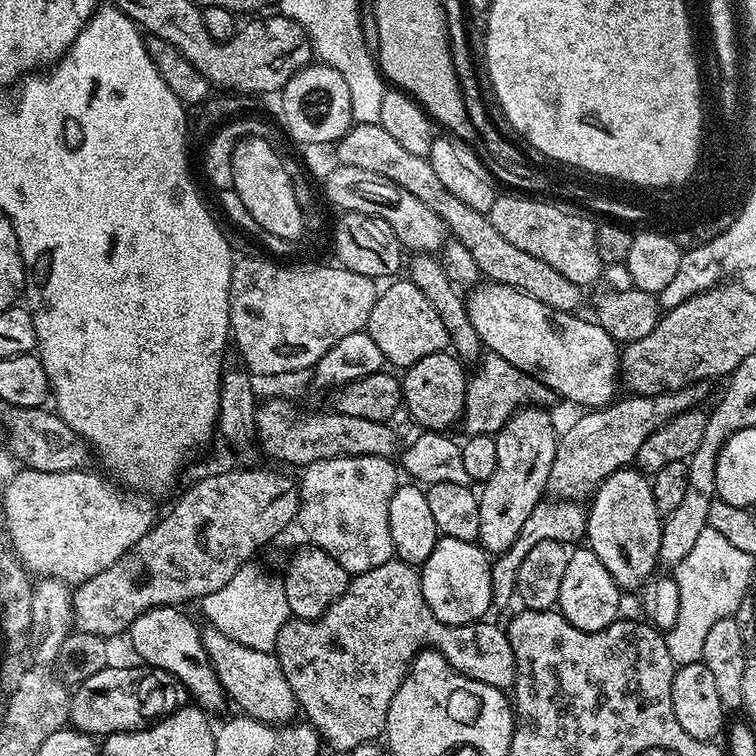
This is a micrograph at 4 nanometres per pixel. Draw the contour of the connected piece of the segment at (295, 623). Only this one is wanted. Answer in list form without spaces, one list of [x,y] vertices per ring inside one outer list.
[[[393,558],[387,560],[382,566],[374,566],[374,570],[366,570],[353,575],[349,579],[346,594],[342,594],[342,598],[338,598],[338,602],[331,604],[317,620],[290,618],[286,622],[286,626],[282,626],[282,630],[278,630],[278,642],[276,643],[274,655],[276,655],[278,662],[282,666],[282,674],[286,674],[286,682],[290,682],[290,690],[294,690],[296,703],[303,719],[319,732],[321,741],[327,747],[329,744],[330,747],[337,748],[340,754],[347,754],[354,746],[362,746],[362,742],[379,741],[383,737],[384,727],[386,726],[386,714],[390,710],[390,702],[394,698],[398,686],[402,686],[404,675],[408,673],[408,665],[411,664],[413,658],[416,657],[416,653],[421,651],[421,649],[435,648],[436,651],[442,654],[442,658],[446,658],[446,662],[450,662],[450,666],[454,670],[458,670],[466,678],[477,680],[478,682],[486,682],[486,686],[494,686],[495,688],[505,690],[511,689],[516,683],[514,650],[508,641],[507,631],[501,625],[499,628],[496,624],[488,623],[443,624],[430,610],[430,606],[426,606],[424,595],[422,594],[422,582],[420,581],[419,571],[413,565]]]

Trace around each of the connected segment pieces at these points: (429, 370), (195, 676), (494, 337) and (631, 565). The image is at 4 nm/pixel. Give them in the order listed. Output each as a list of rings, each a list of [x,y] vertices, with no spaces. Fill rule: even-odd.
[[[445,350],[426,354],[426,358],[418,358],[402,376],[402,404],[421,425],[421,429],[429,432],[444,432],[452,423],[459,421],[464,415],[466,402],[466,386],[469,373],[466,364],[451,351]]]
[[[176,606],[146,610],[138,614],[138,618],[134,618],[129,625],[126,639],[132,643],[133,650],[144,659],[141,661],[147,667],[166,670],[174,678],[178,678],[178,682],[182,682],[189,697],[199,707],[205,710],[220,708],[226,704],[226,697],[224,689],[220,686],[218,674],[204,649],[200,637],[201,627],[197,627],[184,612],[187,611]]]
[[[491,282],[473,287],[467,293],[466,301],[470,322],[473,323],[474,330],[487,351],[506,358],[510,366],[545,384],[559,399],[561,396],[572,404],[581,404],[581,409],[595,410],[613,403],[617,395],[615,392],[620,374],[621,349],[618,347],[618,341],[604,327],[597,324],[595,319],[583,320],[583,315],[554,310],[554,306],[546,306],[546,302],[530,298],[530,294],[522,294],[505,284]]]
[[[625,466],[619,468],[617,472],[612,472],[606,479],[595,485],[592,494],[592,505],[589,503],[586,508],[588,513],[587,547],[591,548],[594,554],[598,554],[598,562],[602,562],[606,570],[610,570],[610,578],[614,578],[619,588],[628,590],[628,588],[637,587],[636,589],[639,589],[651,577],[648,575],[652,572],[652,566],[657,564],[660,553],[662,514],[654,506],[652,481],[635,467]]]

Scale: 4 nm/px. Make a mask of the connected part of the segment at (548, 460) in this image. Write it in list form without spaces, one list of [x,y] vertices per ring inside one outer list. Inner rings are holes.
[[[529,406],[519,408],[499,432],[495,433],[496,445],[498,446],[498,466],[494,466],[494,474],[490,474],[488,480],[483,481],[478,495],[480,505],[478,506],[478,534],[479,545],[489,554],[505,552],[510,546],[514,546],[514,538],[518,538],[518,530],[530,518],[530,510],[538,506],[545,499],[550,470],[554,466],[554,454],[556,453],[556,442],[558,439],[558,428],[552,425],[552,420],[547,416],[545,409],[540,406]]]

